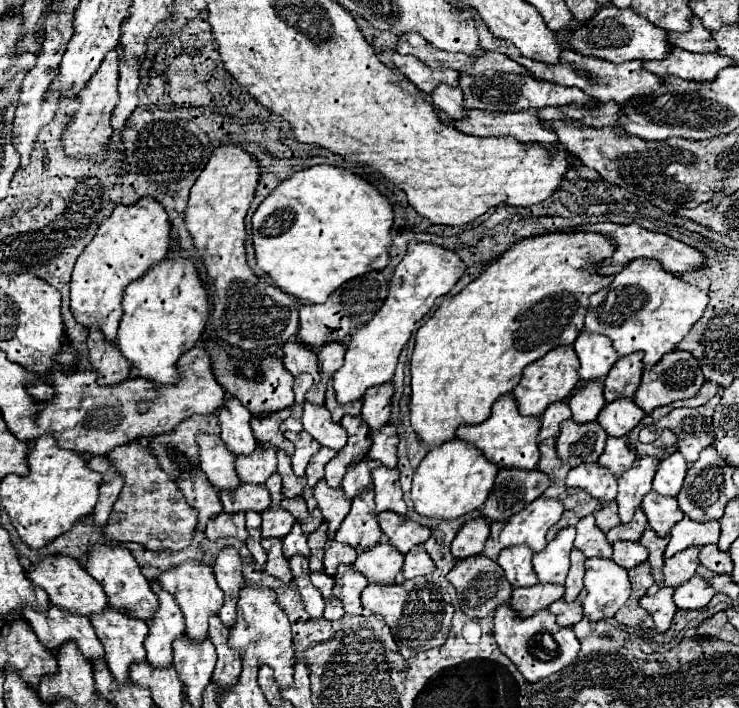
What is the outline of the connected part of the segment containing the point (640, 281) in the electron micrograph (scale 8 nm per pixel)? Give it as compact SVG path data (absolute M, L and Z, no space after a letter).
M636 258L612 276L612 284L608 288L590 296L582 332L608 336L620 356L642 350L644 366L652 368L690 332L690 328L700 320L706 304L708 296L700 288L664 272L654 260Z

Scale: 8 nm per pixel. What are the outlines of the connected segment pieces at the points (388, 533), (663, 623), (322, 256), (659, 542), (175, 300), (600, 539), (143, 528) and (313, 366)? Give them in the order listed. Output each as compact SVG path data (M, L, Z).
M382 512L378 514L380 528L388 542L400 552L408 554L414 546L424 544L430 536L430 530L426 526L420 526L404 516L396 516L394 512Z
M660 588L654 596L642 596L640 606L652 614L654 618L654 630L656 632L666 632L672 624L672 618L676 614L676 604L672 600L674 590L672 588Z
M310 166L280 182L252 216L252 244L258 266L276 286L300 304L322 304L340 284L372 270L382 270L390 254L392 204L360 176L338 166Z
M650 528L644 532L644 536L640 538L640 544L650 552L650 558L648 558L648 562L650 562L650 566L652 566L652 576L654 576L654 580L656 580L656 584L662 584L664 580L664 576L662 576L662 564L664 564L664 558L662 558L662 554L664 554L664 548L666 548L666 544L668 544L668 536L666 538L660 538L660 536L656 536Z
M184 258L162 260L152 272L146 272L124 290L122 308L124 316L120 320L116 344L122 356L132 364L132 376L158 384L180 382L176 362L200 340L210 310L208 294L194 264Z
M586 516L576 524L576 540L574 546L586 556L586 558L612 558L612 546L608 544L604 532L594 524L594 516Z
M142 442L124 444L114 448L106 458L124 478L124 486L110 512L104 536L112 542L138 542L150 552L176 552L186 548L196 530L196 512L186 504L178 484L166 472L160 472L148 446Z
M292 340L284 344L284 358L282 358L284 366L288 368L288 372L292 376L298 376L302 372L312 374L314 384L320 382L320 374L318 374L318 358L312 350L304 348L300 342Z

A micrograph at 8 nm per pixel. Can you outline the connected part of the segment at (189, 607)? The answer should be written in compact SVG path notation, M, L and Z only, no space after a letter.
M184 562L178 568L174 568L172 572L164 572L158 576L158 584L162 590L170 592L184 618L186 618L186 636L194 642L202 642L208 638L208 618L216 616L224 604L224 594L220 592L220 586L214 580L214 572L210 566L200 564L200 562Z

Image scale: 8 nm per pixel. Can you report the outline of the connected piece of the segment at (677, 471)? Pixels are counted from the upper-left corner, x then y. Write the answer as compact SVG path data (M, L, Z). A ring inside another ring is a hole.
M674 452L672 456L660 462L652 482L652 490L662 496L678 496L684 476L686 476L686 460L680 456L680 452Z

